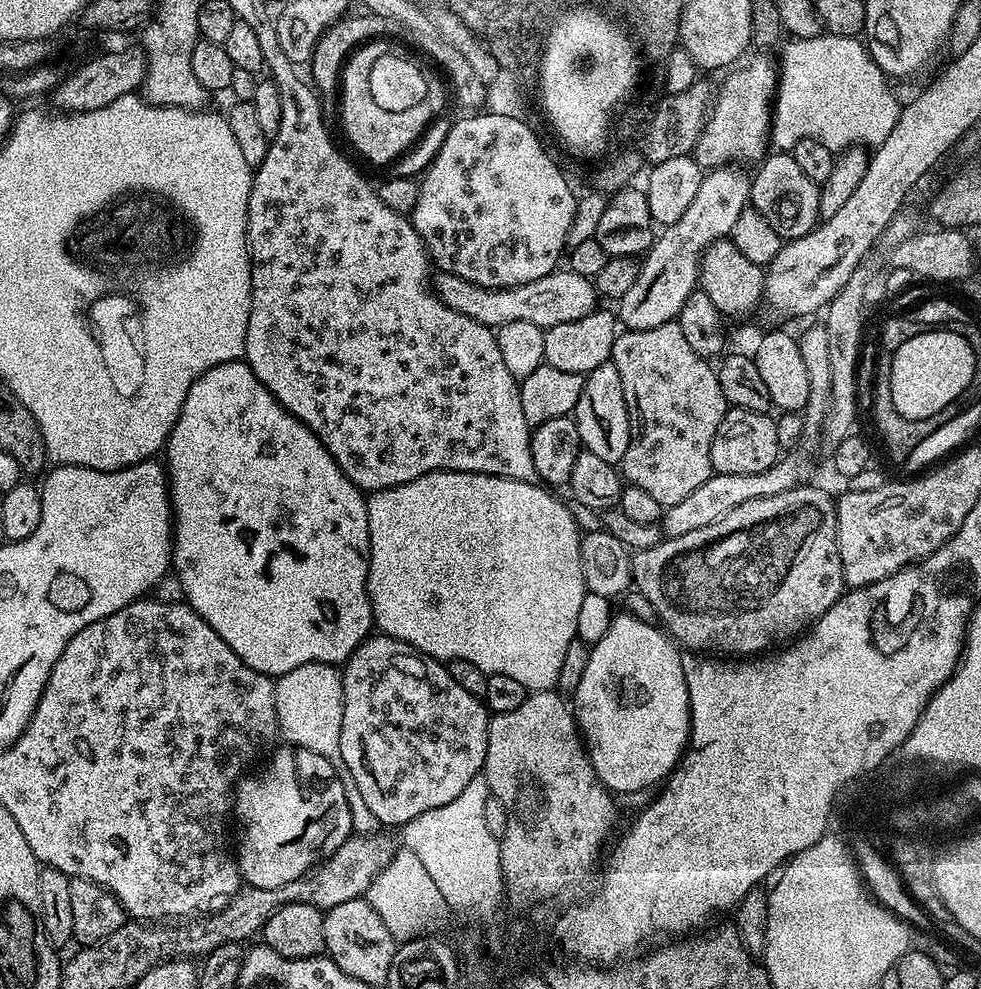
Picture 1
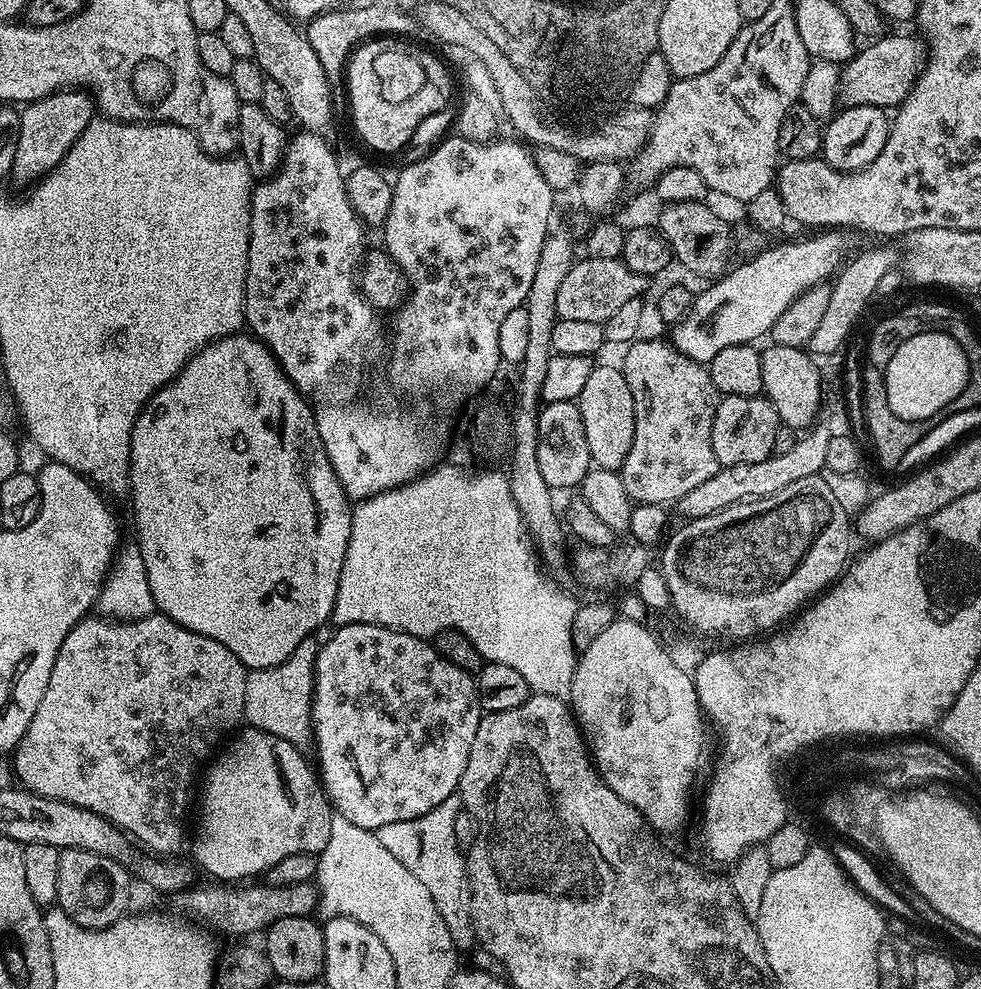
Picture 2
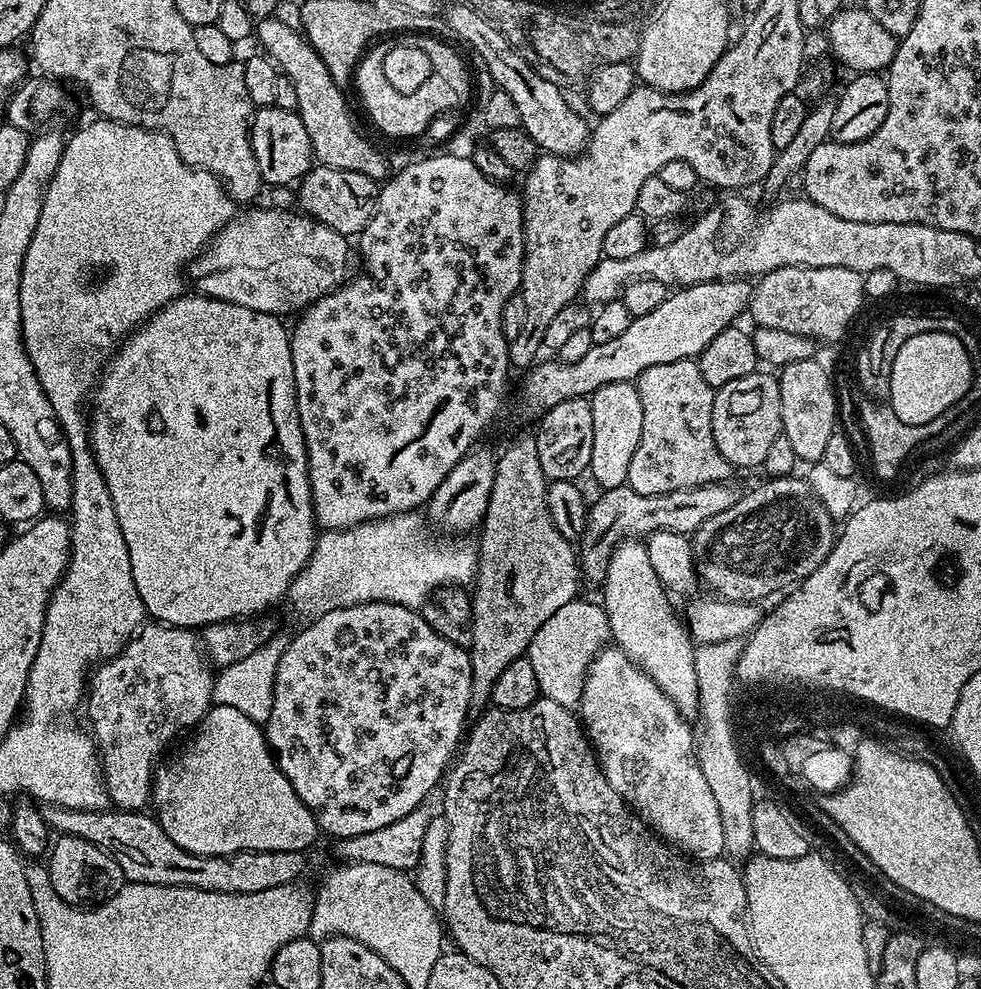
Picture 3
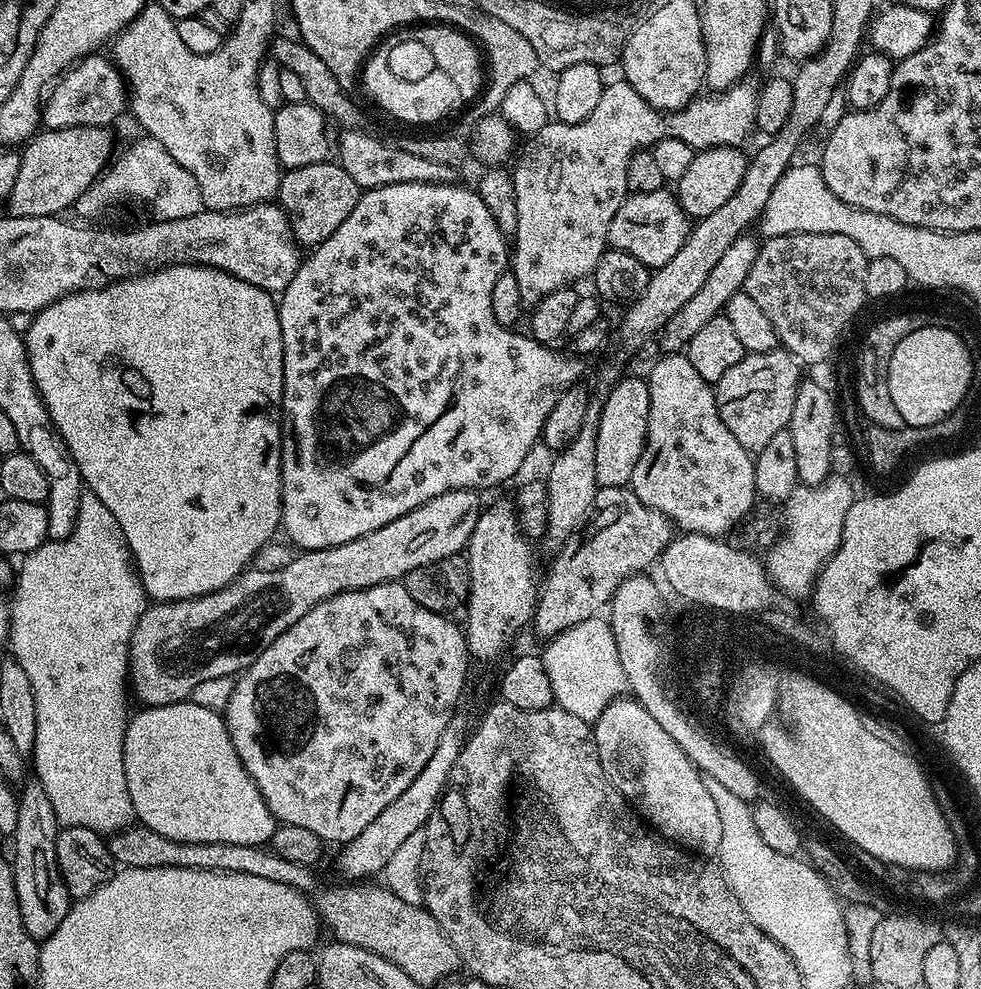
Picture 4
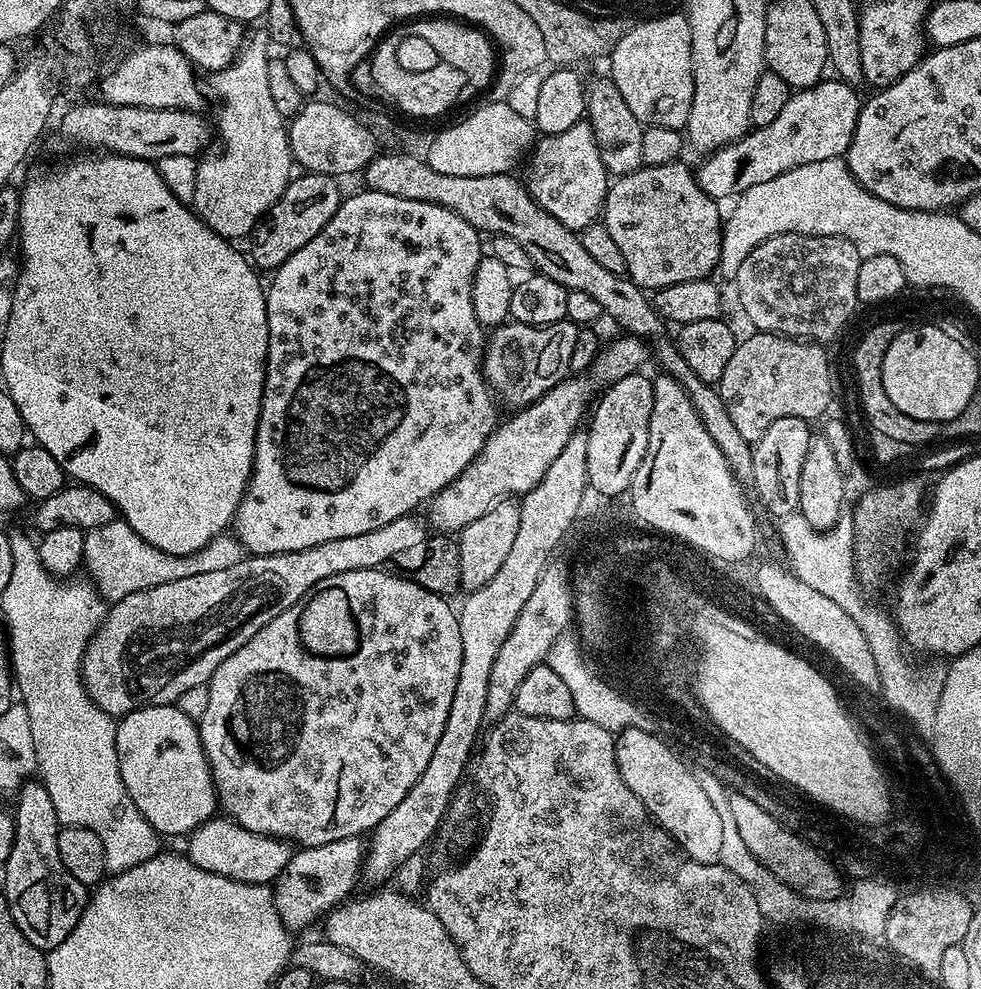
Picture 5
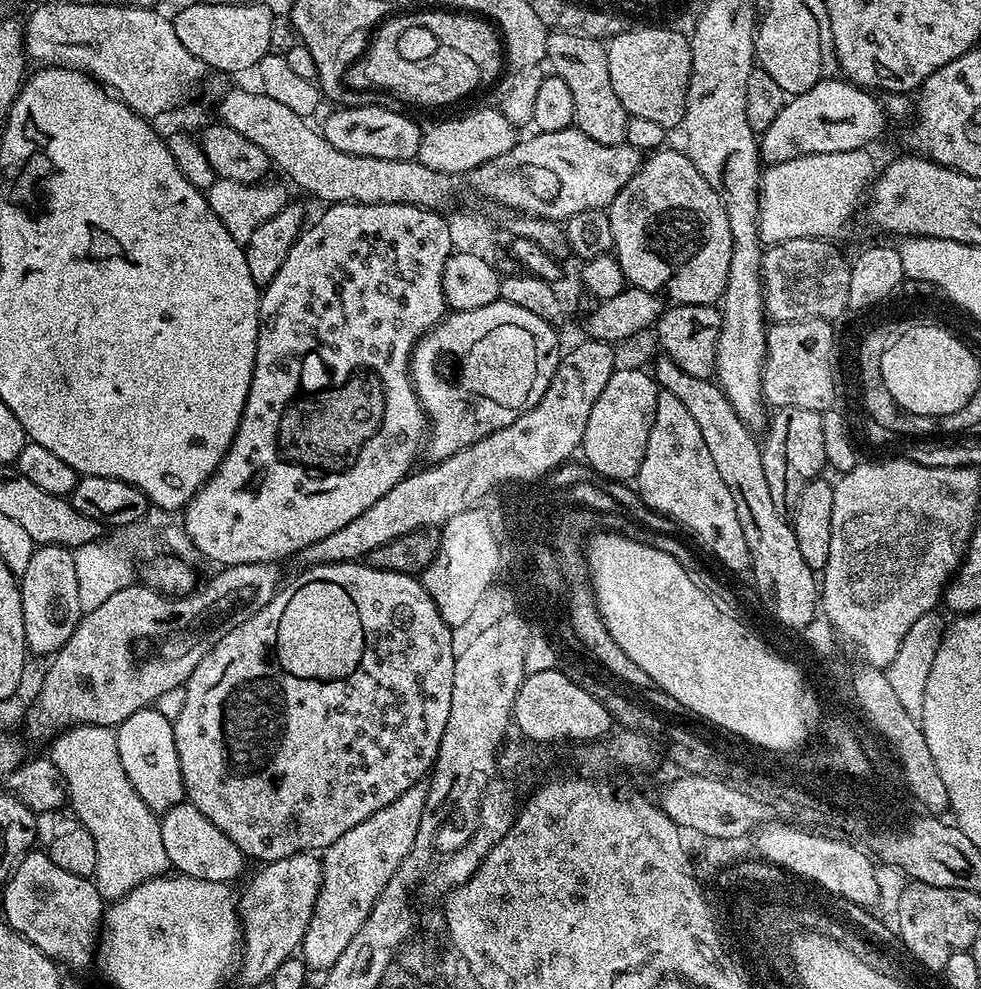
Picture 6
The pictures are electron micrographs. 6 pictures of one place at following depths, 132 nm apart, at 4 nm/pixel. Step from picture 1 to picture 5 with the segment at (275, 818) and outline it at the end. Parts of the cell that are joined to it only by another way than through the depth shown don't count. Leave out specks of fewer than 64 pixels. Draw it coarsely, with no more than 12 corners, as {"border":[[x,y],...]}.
{"border":[[119,717],[118,770],[161,837],[217,815],[197,721]]}

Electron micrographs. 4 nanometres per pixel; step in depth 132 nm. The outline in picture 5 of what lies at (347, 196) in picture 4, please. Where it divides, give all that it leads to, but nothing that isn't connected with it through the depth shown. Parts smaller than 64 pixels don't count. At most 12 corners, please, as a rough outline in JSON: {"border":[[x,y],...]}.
{"border":[[293,175],[256,225],[250,259],[275,270],[342,199],[337,177]]}

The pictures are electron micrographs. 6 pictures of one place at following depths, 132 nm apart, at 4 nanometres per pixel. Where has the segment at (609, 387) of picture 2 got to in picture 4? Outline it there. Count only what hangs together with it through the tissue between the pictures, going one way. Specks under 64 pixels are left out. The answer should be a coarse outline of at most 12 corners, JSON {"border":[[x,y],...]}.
{"border":[[643,375],[610,390],[598,422],[599,487],[622,487],[648,437]]}

